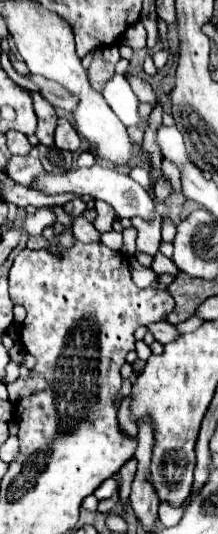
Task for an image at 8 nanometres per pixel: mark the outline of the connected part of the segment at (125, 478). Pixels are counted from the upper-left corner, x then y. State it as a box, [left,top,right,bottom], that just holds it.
[118,457,136,503]

